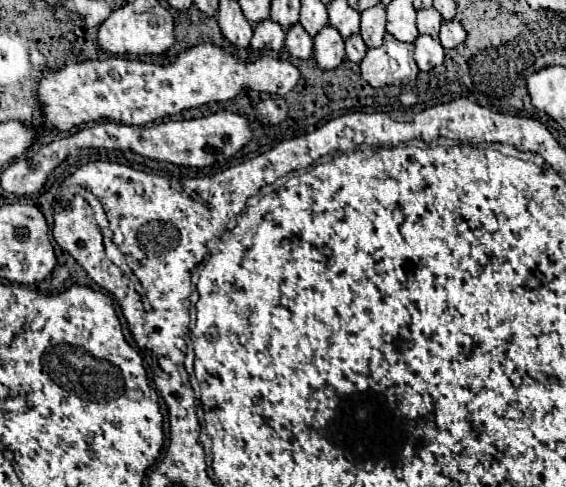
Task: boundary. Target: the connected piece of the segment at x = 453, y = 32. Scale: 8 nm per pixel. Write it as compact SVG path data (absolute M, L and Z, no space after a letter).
M459 20L453 22L443 22L441 24L441 34L439 34L439 42L445 50L451 50L455 46L459 46L461 42L465 42L465 30L459 24Z

